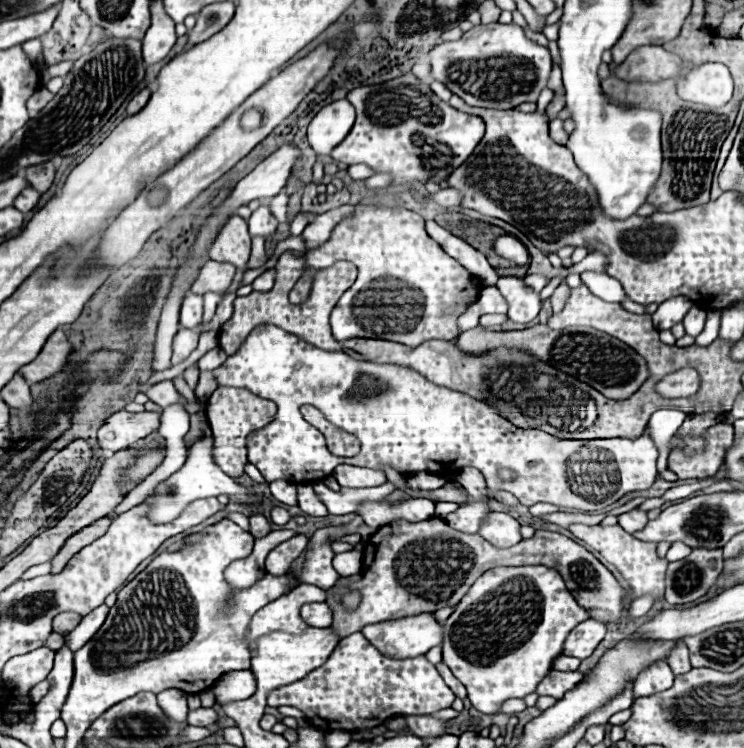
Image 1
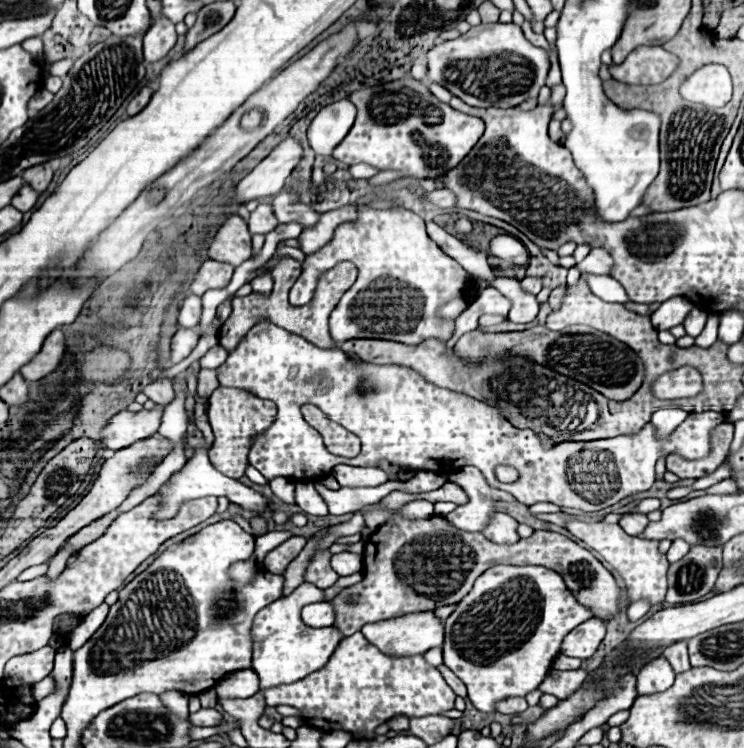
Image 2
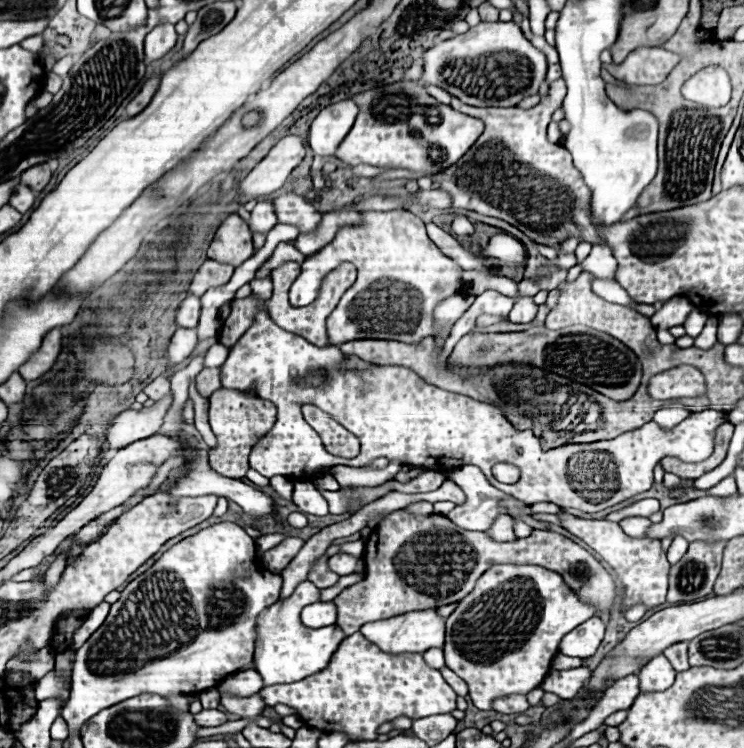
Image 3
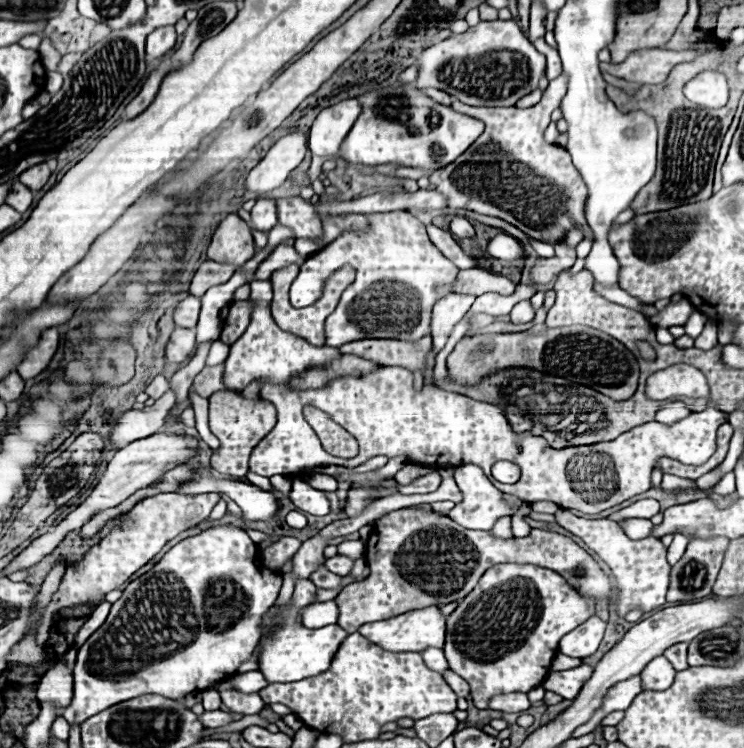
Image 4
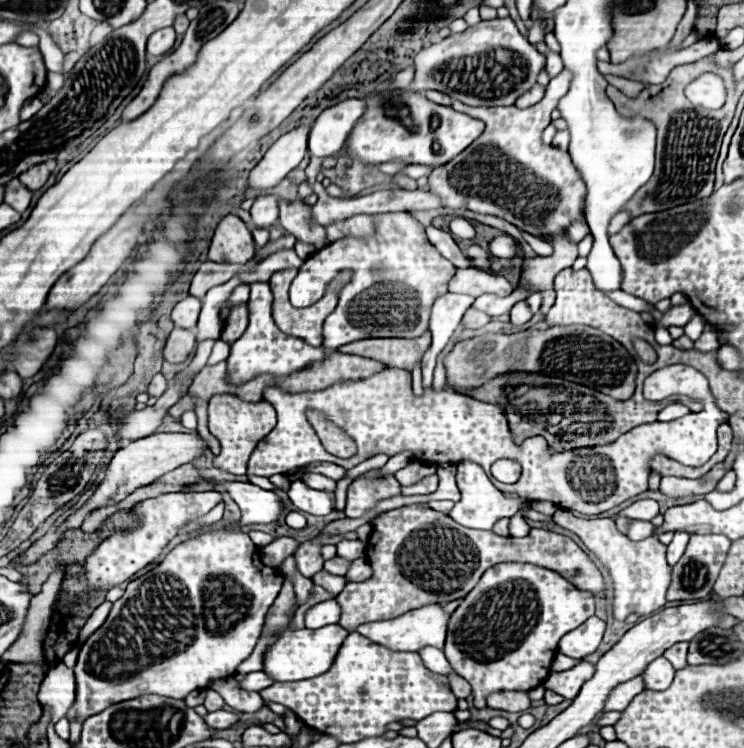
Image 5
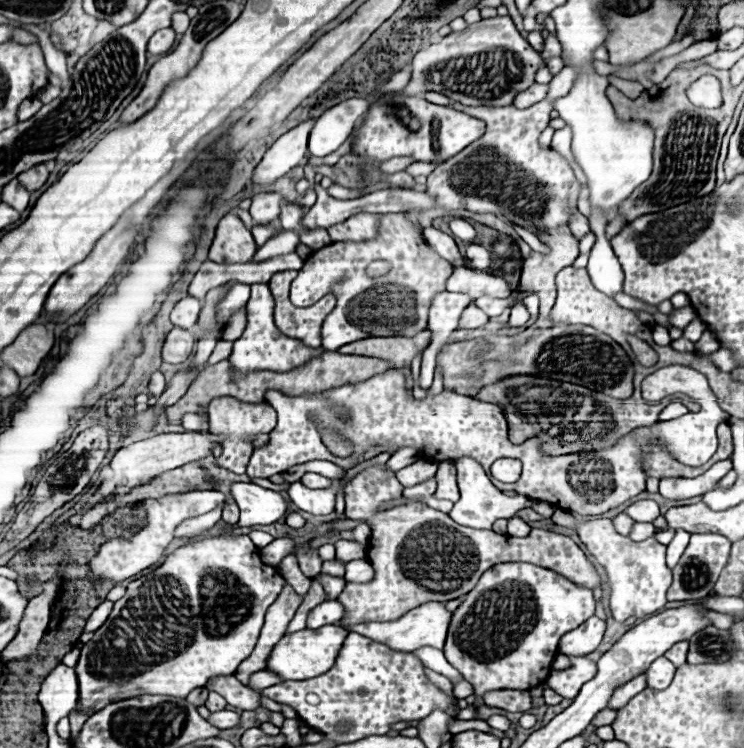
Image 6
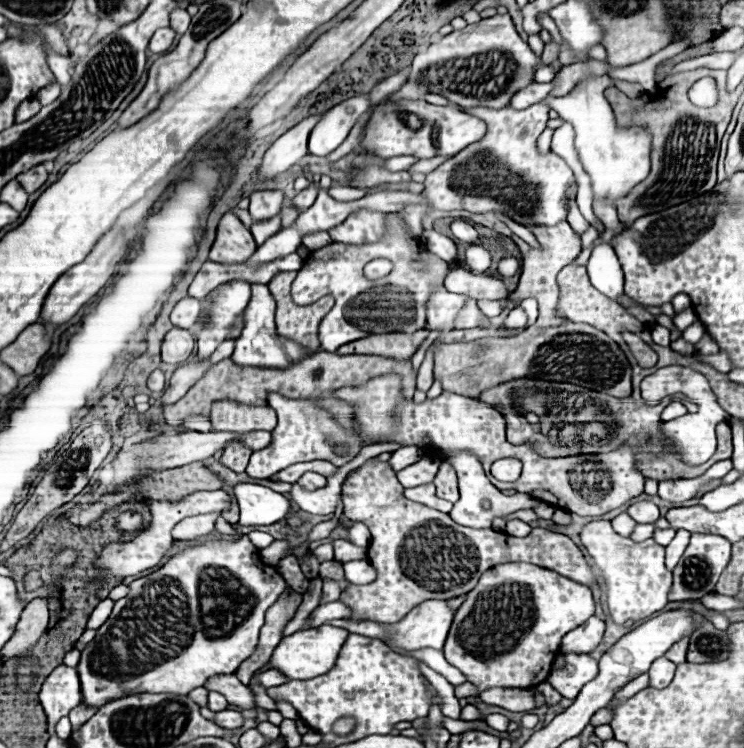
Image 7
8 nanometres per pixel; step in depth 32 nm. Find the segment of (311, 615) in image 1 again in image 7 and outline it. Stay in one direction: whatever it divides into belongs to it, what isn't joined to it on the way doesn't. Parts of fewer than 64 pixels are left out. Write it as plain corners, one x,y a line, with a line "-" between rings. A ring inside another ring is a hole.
340,600
338,602
330,602
330,604
322,604
310,614
310,628
318,628
318,626
330,622
330,620
346,618
346,616
350,616
350,612
346,610
346,606

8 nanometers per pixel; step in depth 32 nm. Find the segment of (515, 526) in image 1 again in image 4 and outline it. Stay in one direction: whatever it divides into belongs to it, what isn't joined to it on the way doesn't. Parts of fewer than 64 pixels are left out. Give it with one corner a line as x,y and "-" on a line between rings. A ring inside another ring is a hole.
502,516
502,518
498,518
496,524
494,524
494,528
490,530
490,534
496,536
496,538
500,538
500,540
510,540
510,538
514,538
510,516

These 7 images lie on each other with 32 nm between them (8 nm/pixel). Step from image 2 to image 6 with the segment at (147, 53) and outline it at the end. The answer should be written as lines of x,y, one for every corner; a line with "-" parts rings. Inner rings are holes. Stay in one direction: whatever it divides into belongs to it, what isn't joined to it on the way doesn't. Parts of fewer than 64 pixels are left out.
162,28
162,30
158,30
158,32
150,38
150,42
148,42
148,52
154,54
154,56
166,54
166,52
174,46
174,38
176,38
176,34
174,34
172,28

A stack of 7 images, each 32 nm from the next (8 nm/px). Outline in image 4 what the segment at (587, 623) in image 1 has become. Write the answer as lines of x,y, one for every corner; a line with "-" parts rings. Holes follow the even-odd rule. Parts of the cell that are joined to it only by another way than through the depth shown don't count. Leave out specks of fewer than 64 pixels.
592,616
590,620
586,620
584,624
574,628
560,640
558,652
572,658
592,656
602,642
604,628
606,628
606,622
602,622
598,616

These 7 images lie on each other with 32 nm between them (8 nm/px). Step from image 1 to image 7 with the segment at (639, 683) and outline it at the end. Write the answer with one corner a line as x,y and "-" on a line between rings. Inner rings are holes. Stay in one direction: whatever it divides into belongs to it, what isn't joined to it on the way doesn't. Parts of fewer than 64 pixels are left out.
664,656
654,660
654,664
650,666
648,674
650,674
650,686
652,688
666,688
672,678
674,678
674,672
676,672
676,664
666,660

